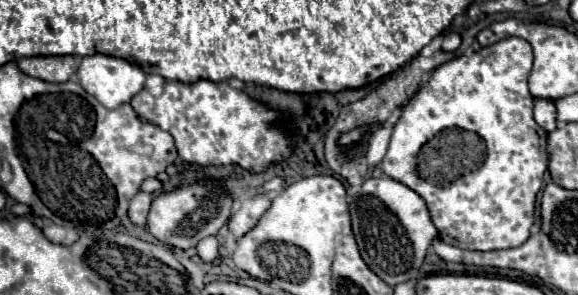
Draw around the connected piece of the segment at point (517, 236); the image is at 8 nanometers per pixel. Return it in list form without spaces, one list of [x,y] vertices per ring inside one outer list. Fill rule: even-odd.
[[[505,38],[489,48],[483,48],[473,58],[461,56],[451,62],[445,62],[433,72],[429,86],[423,86],[419,94],[405,104],[403,116],[393,128],[389,150],[381,162],[381,168],[387,176],[403,182],[427,202],[431,220],[439,230],[439,238],[447,244],[465,250],[501,250],[521,246],[531,234],[529,228],[533,224],[535,196],[541,190],[543,174],[549,164],[547,132],[533,118],[533,96],[529,94],[527,88],[531,66],[533,66],[533,48],[523,38]]]

